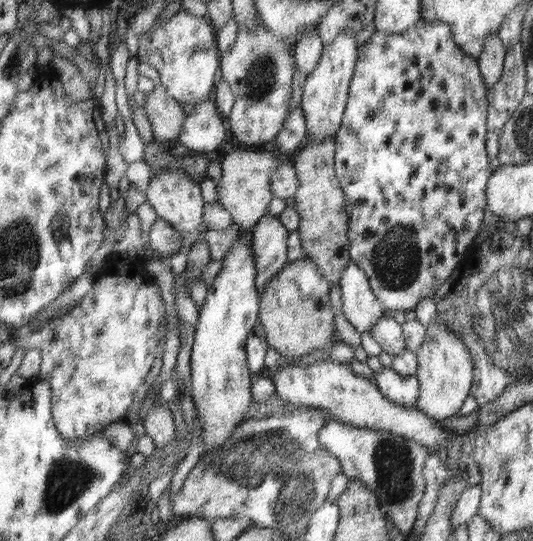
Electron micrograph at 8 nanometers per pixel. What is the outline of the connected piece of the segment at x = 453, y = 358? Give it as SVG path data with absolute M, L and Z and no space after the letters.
M435 318L428 325L426 341L416 352L418 356L416 375L421 383L418 408L438 422L449 419L450 415L457 415L465 405L465 399L471 395L476 370L474 357L462 340L462 335L450 329L444 321Z

